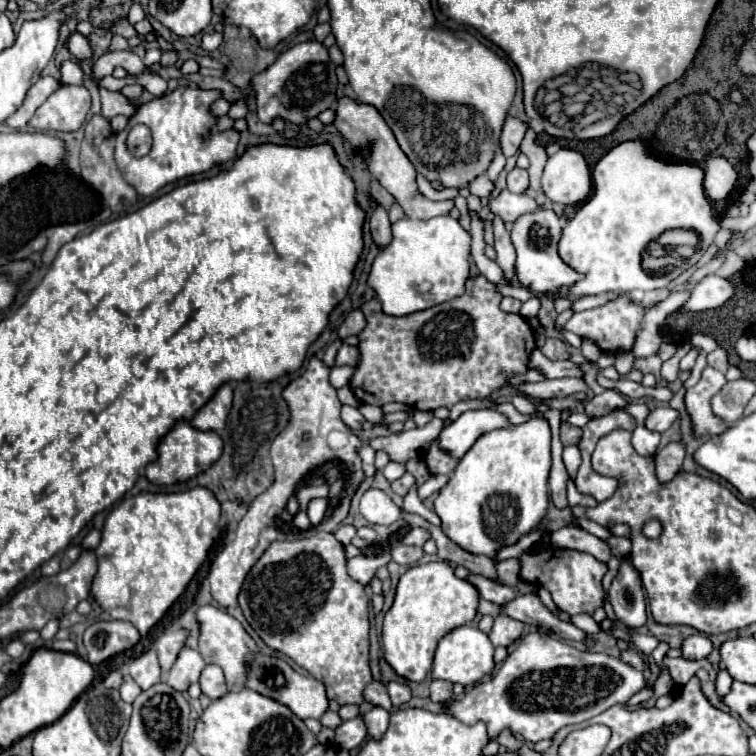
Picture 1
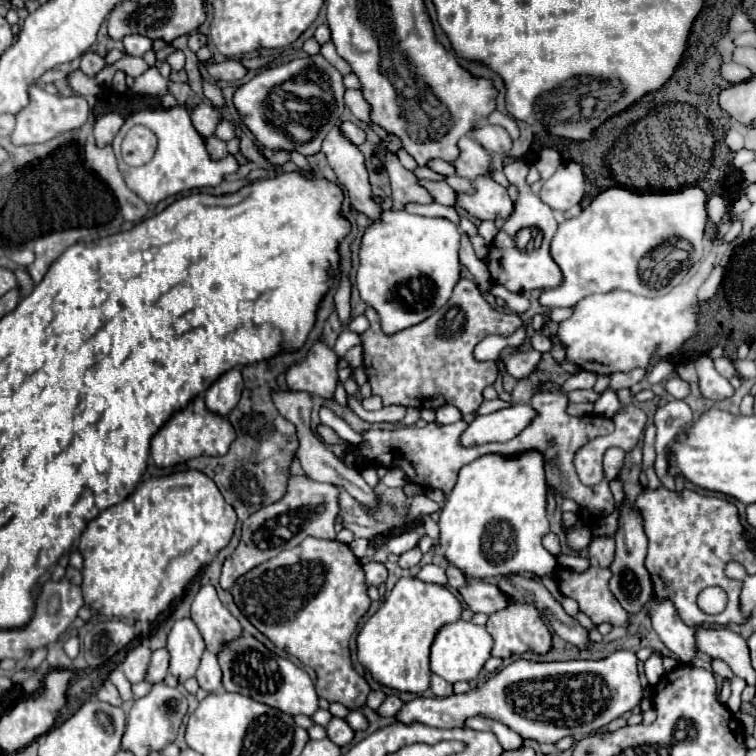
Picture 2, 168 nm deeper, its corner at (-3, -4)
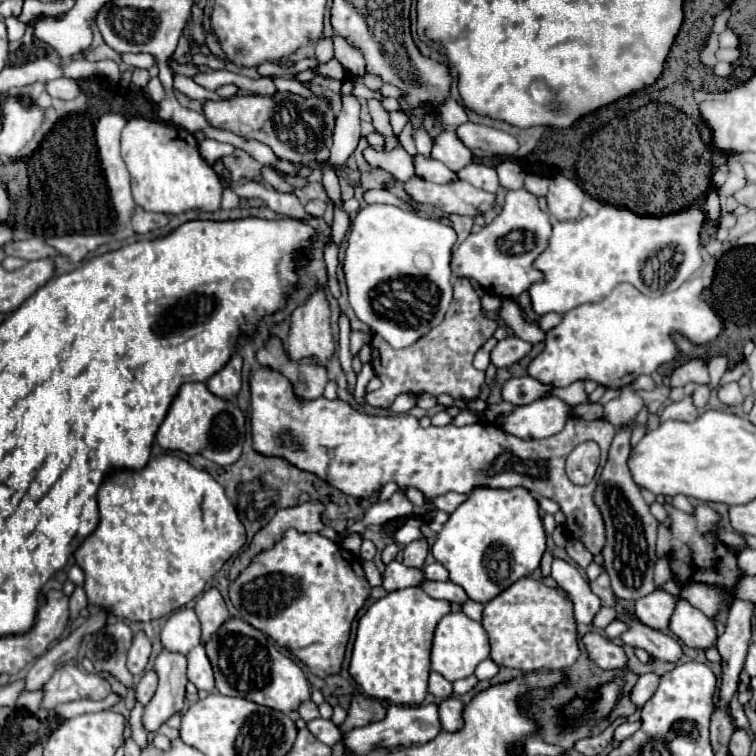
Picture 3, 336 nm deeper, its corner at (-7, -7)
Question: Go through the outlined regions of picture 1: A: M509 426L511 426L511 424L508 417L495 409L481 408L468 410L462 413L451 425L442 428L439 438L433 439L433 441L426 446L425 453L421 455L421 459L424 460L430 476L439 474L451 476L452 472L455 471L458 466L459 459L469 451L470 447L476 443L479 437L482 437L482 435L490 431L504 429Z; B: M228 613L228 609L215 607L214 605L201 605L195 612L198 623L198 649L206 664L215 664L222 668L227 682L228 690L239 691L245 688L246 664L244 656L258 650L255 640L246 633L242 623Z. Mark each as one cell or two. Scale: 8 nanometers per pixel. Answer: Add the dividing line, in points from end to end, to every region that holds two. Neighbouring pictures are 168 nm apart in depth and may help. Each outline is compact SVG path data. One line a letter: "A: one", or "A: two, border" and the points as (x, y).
A: two, border (439, 438), (438, 444), (458, 459)
B: one

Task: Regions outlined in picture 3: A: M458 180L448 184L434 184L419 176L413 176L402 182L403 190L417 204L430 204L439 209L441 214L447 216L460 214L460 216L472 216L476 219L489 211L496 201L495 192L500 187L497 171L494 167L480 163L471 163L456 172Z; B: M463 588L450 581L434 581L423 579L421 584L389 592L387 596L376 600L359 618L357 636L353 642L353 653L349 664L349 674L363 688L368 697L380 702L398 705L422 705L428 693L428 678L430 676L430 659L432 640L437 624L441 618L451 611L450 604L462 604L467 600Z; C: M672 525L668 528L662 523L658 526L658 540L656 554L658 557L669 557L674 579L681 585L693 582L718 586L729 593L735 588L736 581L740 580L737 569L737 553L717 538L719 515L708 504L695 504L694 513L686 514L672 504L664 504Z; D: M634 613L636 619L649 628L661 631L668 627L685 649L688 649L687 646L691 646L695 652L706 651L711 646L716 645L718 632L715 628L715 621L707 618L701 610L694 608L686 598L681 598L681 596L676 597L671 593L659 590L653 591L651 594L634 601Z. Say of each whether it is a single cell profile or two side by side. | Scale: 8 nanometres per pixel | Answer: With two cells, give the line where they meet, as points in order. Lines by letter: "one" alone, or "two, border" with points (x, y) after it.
A: two, border (458, 180), (463, 179), (472, 185), (494, 193)
B: two, border (417, 585), (432, 597), (445, 599), (450, 603)
C: one
D: two, border (676, 597), (674, 600), (674, 610), (667, 620), (668, 626)

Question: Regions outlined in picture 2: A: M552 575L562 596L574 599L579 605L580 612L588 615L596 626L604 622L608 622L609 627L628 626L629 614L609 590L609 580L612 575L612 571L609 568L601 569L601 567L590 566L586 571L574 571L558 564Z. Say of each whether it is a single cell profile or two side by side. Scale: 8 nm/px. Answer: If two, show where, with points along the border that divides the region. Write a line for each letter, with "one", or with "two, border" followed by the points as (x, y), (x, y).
A: one

